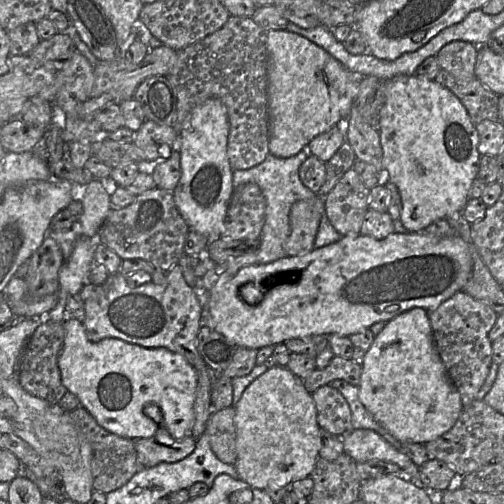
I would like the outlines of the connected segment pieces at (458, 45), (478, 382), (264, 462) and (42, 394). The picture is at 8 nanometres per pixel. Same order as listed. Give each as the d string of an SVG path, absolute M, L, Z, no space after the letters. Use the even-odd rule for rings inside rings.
M453 41L441 48L436 58L442 70L460 80L472 80L475 77L475 65L479 46L470 42Z
M464 291L455 293L436 309L428 311L435 347L445 366L449 379L461 396L463 408L468 408L476 399L476 394L482 387L493 363L492 342L488 338L488 333L493 327L497 316L498 314L491 307L474 299Z
M276 365L268 368L248 385L234 408L237 452L234 467L239 479L252 488L289 488L293 482L310 475L319 458L321 439L315 403L311 393L305 388L303 379L295 376L287 367Z
M42 322L28 339L17 367L20 385L30 394L50 403L58 403L68 392L61 381L58 357L65 337L63 322Z

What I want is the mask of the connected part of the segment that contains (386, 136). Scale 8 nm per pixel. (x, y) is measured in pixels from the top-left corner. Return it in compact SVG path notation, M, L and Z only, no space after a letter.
M401 75L386 83L386 101L380 115L379 136L383 149L382 183L394 183L401 196L399 219L408 232L425 229L438 219L454 212L462 212L474 179L478 175L481 154L478 152L479 135L470 116L449 89L434 79L424 76Z

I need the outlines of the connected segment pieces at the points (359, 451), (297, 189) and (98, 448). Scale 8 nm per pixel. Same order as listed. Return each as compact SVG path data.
M355 429L341 436L346 453L357 463L381 460L397 464L406 474L406 479L416 487L425 489L419 467L404 453L397 450L382 436L370 429Z
M307 145L292 157L279 158L269 153L263 162L252 168L233 170L234 188L245 183L255 183L260 187L266 200L265 222L257 248L258 263L270 263L287 256L284 251L284 244L291 233L289 222L291 206L298 200L316 198L317 193L304 186L299 178L299 168L309 156L312 155Z
M84 407L69 411L70 416L79 426L92 448L91 470L93 488L105 494L125 485L137 472L141 464L132 439L121 437L100 426L96 419Z

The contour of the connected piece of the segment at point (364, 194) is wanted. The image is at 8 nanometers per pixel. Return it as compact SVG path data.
M349 169L324 197L330 224L342 236L361 234L361 224L368 207L370 189L354 169Z

